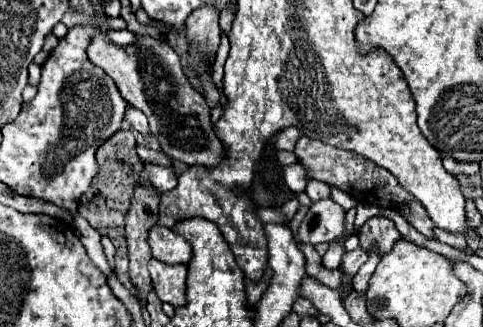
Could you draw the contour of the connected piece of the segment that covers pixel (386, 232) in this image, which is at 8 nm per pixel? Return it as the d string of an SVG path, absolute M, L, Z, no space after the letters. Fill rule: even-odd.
M371 217L357 233L359 247L367 253L379 251L379 255L385 255L393 249L393 245L401 239L401 233L397 231L395 223L387 217Z

